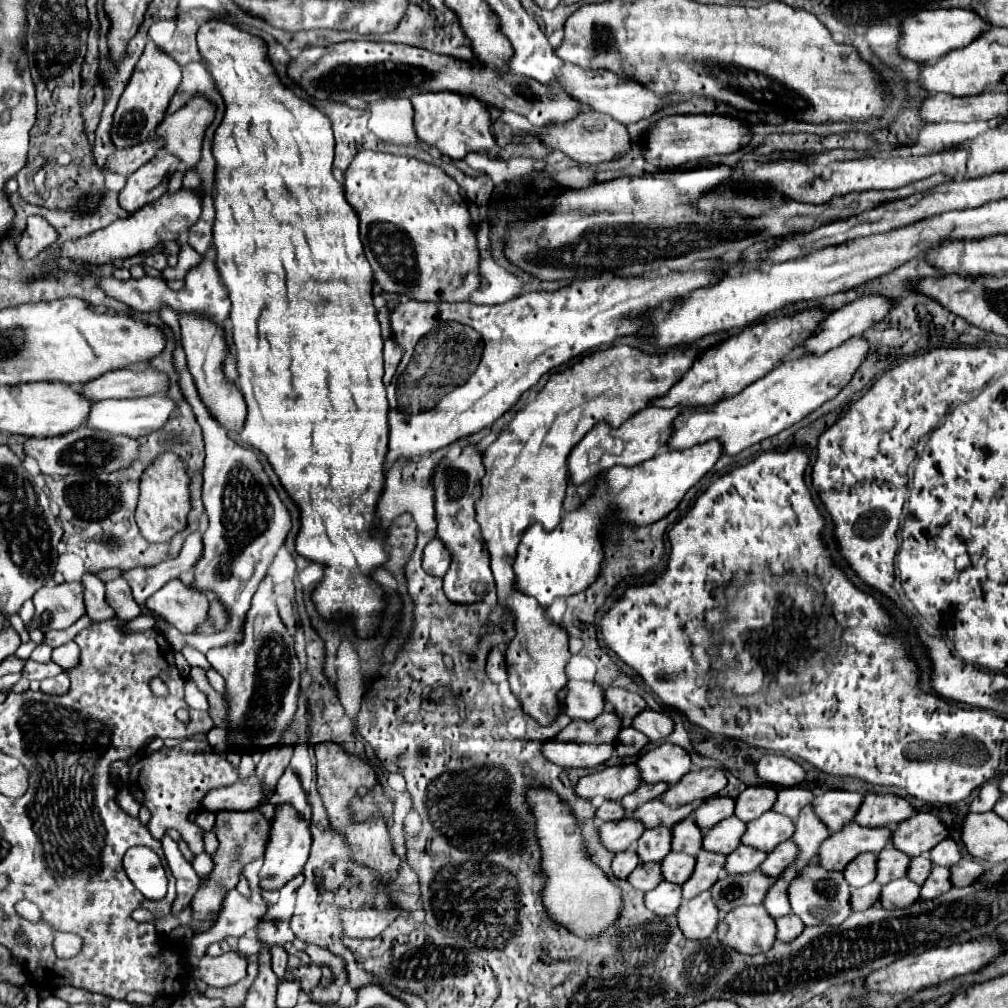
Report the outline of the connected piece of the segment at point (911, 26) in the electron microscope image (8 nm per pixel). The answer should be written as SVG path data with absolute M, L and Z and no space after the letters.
M934 9L934 11L918 11L900 23L900 43L898 43L898 55L914 61L930 65L938 61L948 51L954 51L958 47L966 47L966 43L974 41L982 31L986 31L986 23L978 19L978 15L970 9Z

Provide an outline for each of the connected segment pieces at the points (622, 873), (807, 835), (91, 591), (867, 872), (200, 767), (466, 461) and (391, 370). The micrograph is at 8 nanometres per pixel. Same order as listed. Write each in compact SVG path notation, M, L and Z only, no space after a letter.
M630 849L628 851L622 851L622 853L616 853L614 859L612 859L612 873L618 879L626 879L634 871L634 867L638 863L640 863L638 861L638 855L634 851L630 851Z
M804 807L796 819L796 831L792 835L792 841L798 847L798 859L796 859L796 867L806 867L808 861L812 861L812 857L816 855L820 843L830 835L830 831L826 829L826 825L814 815L812 807Z
M84 573L82 585L84 585L84 607L88 617L92 621L114 619L114 611L108 607L104 599L104 581L94 573Z
M874 853L858 855L858 859L852 859L844 867L844 875L850 887L862 887L866 883L872 883L876 877L876 855Z
M186 739L175 747L162 747L160 751L136 761L130 769L130 789L136 801L150 809L152 819L148 823L150 834L158 841L167 829L178 829L182 839L190 845L192 853L200 855L204 851L204 831L198 829L194 821L190 821L190 813L194 813L202 801L202 797L216 787L226 787L238 781L238 771L228 763L224 755L214 751L208 741Z
M466 445L462 447L458 459L442 459L432 473L434 509L438 523L436 535L446 547L438 539L432 539L424 549L422 567L434 577L444 577L446 597L454 603L482 601L484 595L494 587L494 577L490 571L490 555L486 551L480 525L476 523L476 509L474 509L474 503L480 499L480 479L484 471L486 469L482 467L482 451L476 445Z
M392 340L384 341L383 346L383 362L384 362L384 376L383 382L387 386L392 381L393 376L396 373L398 364L402 359L403 353L399 345Z

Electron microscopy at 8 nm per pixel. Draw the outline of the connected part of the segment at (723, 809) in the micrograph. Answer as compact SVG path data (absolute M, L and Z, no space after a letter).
M714 795L696 807L692 817L694 823L706 831L730 815L734 815L734 799L726 795Z

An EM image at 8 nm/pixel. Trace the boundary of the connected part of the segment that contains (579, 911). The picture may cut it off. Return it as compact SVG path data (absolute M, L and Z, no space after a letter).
M530 789L528 803L532 807L532 815L536 821L536 835L542 847L542 871L546 877L546 885L542 891L544 907L548 915L570 929L580 937L596 937L604 931L622 909L620 889L602 873L602 869L594 867L588 859L588 853L582 843L580 827L568 805L562 805L558 795L548 789Z

